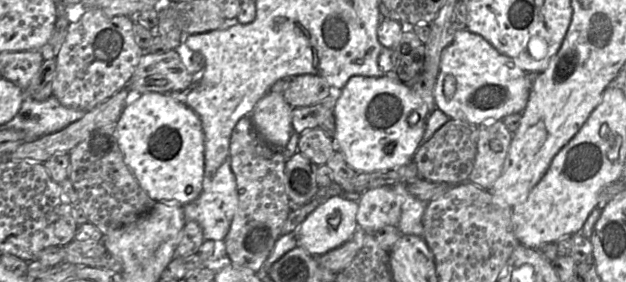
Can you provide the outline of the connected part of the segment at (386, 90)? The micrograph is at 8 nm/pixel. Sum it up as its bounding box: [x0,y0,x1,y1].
[333,75,427,173]

